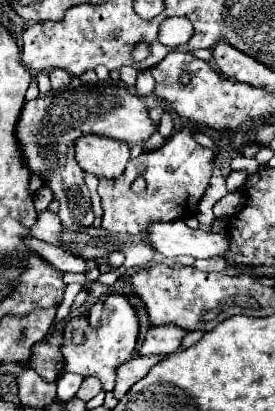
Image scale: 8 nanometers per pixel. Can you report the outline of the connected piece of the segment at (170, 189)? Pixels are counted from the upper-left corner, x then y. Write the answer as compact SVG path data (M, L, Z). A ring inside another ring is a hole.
M181 128L175 134L171 134L161 148L153 152L143 152L141 156L131 158L127 162L125 172L117 180L99 178L97 194L101 196L101 204L103 204L103 228L105 230L139 234L141 230L145 230L149 222L185 220L197 212L197 204L212 175L216 152L211 148L203 148L195 140L193 132L195 128ZM139 164L147 166L143 174L147 182L147 190L141 194L135 194L131 192L131 184L139 176L137 172Z

